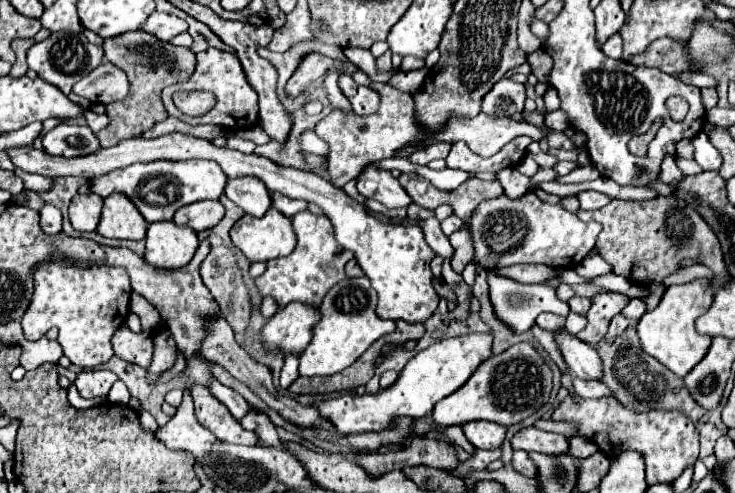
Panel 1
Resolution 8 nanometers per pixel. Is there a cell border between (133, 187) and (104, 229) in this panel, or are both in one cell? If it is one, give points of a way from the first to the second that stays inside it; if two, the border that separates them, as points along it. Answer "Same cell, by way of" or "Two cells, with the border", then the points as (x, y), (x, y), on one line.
Two cells, with the border (103, 198), (109, 197), (115, 192), (124, 193), (134, 202), (142, 217), (149, 224)

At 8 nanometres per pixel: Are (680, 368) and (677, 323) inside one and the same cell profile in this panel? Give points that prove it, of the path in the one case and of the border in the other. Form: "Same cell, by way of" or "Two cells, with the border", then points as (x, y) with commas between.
Same cell, by way of (676, 347)

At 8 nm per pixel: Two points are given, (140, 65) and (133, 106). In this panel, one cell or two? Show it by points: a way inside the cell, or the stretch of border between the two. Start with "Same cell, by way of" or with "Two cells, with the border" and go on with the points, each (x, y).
Same cell, by way of (142, 86)

